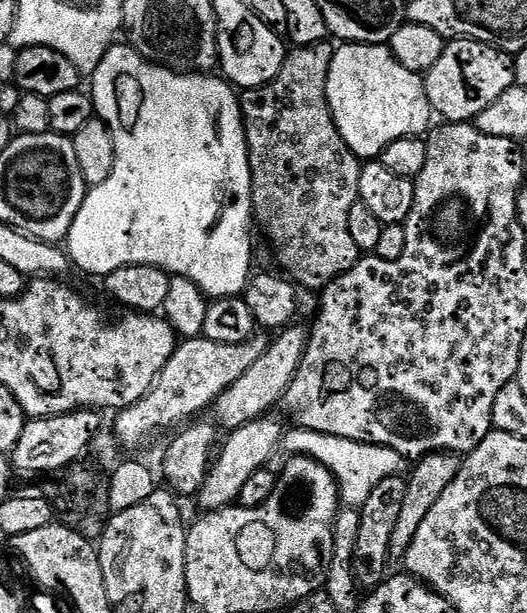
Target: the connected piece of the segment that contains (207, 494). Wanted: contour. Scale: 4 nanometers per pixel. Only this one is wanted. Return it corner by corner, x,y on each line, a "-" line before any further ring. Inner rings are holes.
272,416
260,417
257,421
247,423
243,427
232,430
229,438
224,438
223,453
219,462
210,464
209,474
203,483
199,494
202,510
216,511
232,506
238,500
240,492
247,481
260,469
270,464
273,453
278,452
278,445
283,434
283,426
277,421
272,421

